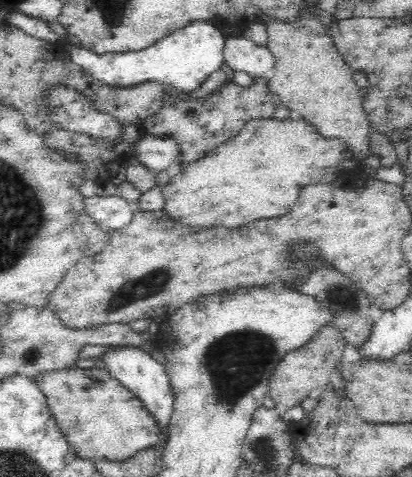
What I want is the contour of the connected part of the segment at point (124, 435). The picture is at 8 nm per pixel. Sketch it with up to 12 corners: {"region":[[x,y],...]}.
{"region":[[104,366],[35,381],[77,455],[123,461],[161,436]]}

